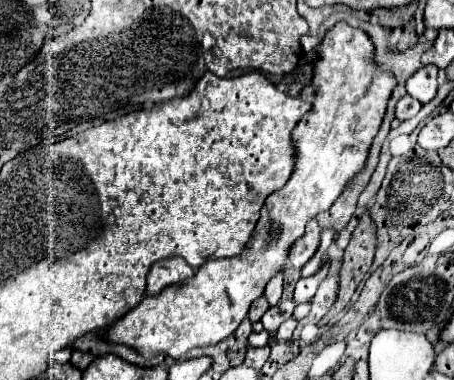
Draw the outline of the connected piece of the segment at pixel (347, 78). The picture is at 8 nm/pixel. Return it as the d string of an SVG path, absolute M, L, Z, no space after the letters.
M343 20L325 32L315 52L317 52L317 58L313 60L313 78L311 78L315 100L313 100L313 108L307 112L307 116L301 118L301 122L293 130L293 146L295 146L293 174L289 182L279 192L271 194L267 202L263 204L261 218L245 250L235 258L205 262L193 278L187 278L187 282L179 286L167 286L157 296L145 296L133 310L129 310L121 320L117 320L113 328L105 334L109 342L127 344L135 348L139 354L143 354L145 358L151 358L155 354L167 354L177 360L177 358L183 358L191 348L215 346L223 342L223 338L229 338L239 328L239 322L243 322L243 318L247 316L249 306L259 296L263 296L267 282L283 270L287 262L287 254L291 246L305 232L307 222L313 220L317 214L329 210L335 198L339 198L339 194L343 194L343 190L349 186L351 178L363 172L371 142L375 134L379 132L379 126L387 110L387 102L391 98L393 88L397 86L395 76L389 70L379 68L379 64L375 62L373 58L375 50L373 50L373 42L369 34L349 26Z

